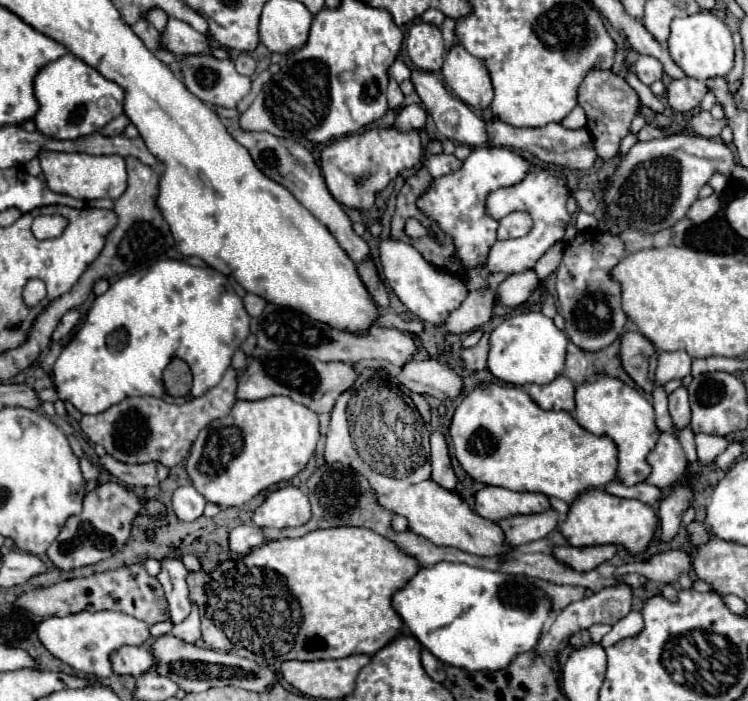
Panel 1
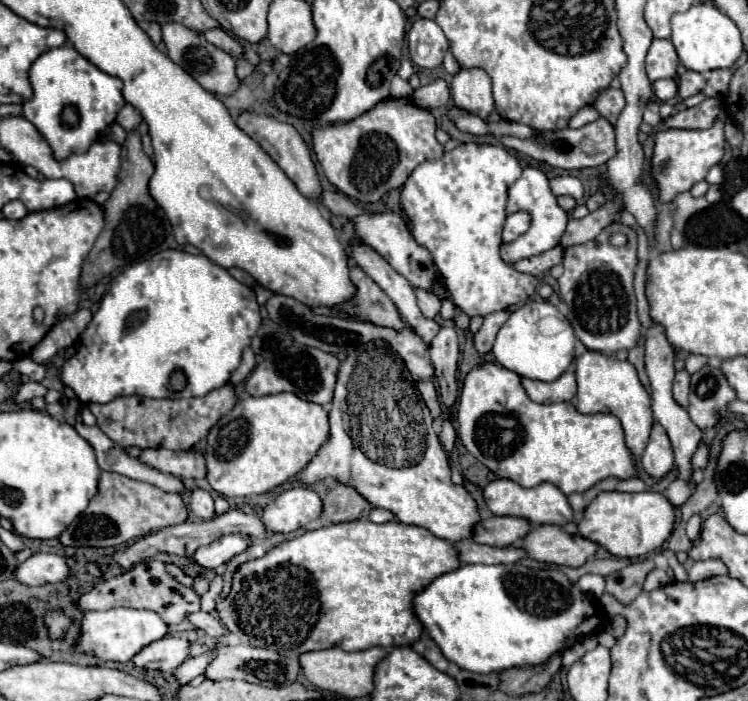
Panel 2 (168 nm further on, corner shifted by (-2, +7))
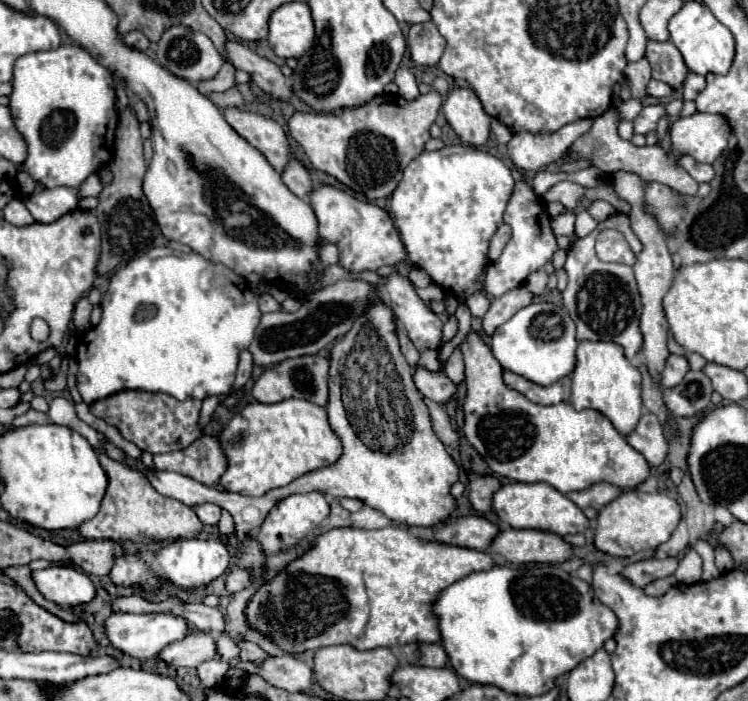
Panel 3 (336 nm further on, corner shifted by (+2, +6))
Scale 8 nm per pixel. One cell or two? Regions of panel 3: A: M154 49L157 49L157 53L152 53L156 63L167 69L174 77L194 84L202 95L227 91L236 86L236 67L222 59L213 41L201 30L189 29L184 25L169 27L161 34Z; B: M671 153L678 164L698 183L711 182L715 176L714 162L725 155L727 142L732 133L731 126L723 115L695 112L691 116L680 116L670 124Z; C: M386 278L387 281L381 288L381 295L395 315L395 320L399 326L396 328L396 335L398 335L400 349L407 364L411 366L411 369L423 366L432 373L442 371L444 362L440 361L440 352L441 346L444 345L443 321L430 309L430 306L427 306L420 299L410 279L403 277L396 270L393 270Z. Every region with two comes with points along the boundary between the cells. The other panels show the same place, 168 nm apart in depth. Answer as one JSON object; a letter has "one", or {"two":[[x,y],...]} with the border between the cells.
{"A":{"two":[[224,60],[215,76],[198,80],[195,84]]},"B":{"two":[[677,157],[681,153],[688,153],[699,162],[712,165]]},"C":{"two":[[399,327],[401,326],[404,329],[406,336],[419,354],[420,365]]}}

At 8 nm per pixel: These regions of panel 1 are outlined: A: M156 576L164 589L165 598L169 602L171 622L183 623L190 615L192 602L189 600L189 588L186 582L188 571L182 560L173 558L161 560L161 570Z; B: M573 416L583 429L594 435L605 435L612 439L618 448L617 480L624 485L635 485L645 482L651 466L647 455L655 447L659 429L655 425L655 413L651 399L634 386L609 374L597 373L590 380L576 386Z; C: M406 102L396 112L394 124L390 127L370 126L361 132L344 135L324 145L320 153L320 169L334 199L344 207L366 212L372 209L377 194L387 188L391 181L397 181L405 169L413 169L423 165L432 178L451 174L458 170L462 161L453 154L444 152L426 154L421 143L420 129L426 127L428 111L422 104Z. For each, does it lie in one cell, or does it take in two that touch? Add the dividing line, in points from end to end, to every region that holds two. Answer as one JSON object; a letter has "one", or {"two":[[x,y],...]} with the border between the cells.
{"A":"one","B":"one","C":{"two":[[394,123],[401,130],[415,128],[418,130]]}}

